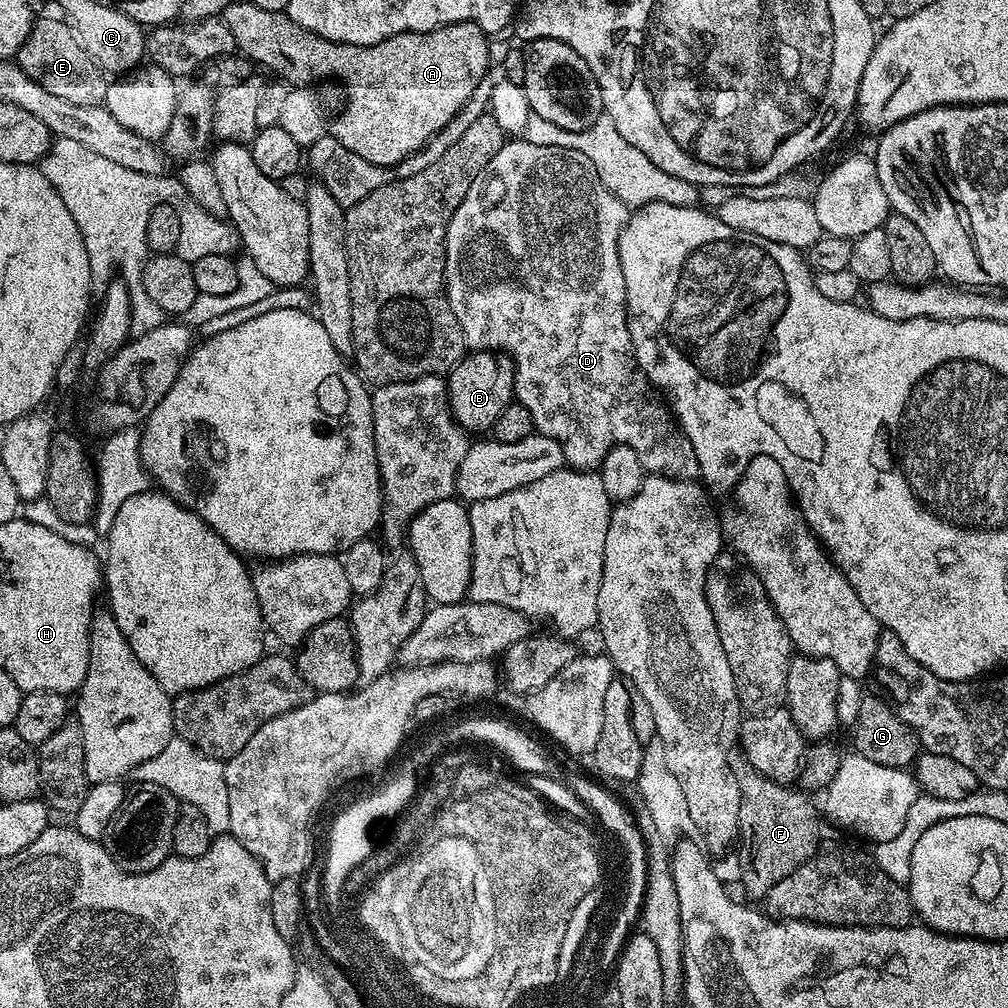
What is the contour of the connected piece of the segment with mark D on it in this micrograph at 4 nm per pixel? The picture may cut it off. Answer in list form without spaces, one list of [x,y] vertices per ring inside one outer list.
[[[523,138],[509,139],[502,150],[498,150],[498,154],[486,162],[474,182],[470,182],[470,190],[466,190],[462,206],[458,206],[458,210],[454,210],[454,218],[450,218],[444,239],[444,293],[448,295],[454,318],[458,318],[458,326],[462,326],[464,342],[469,349],[506,352],[516,361],[515,403],[530,410],[532,426],[537,433],[556,439],[561,444],[567,467],[577,470],[599,469],[615,444],[625,444],[634,450],[634,454],[638,454],[638,462],[642,462],[645,473],[675,480],[699,481],[698,454],[694,454],[690,438],[686,438],[669,405],[661,399],[657,389],[652,387],[638,366],[632,349],[626,306],[626,278],[622,278],[622,262],[618,258],[618,238],[629,215],[628,205],[622,203],[610,190],[606,190],[602,178],[598,178],[598,170],[594,170],[586,154],[578,154],[578,150],[566,150],[562,146],[534,146],[534,142]]]

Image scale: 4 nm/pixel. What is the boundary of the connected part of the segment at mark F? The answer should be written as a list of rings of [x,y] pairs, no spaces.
[[[729,751],[728,761],[740,791],[739,883],[744,884],[750,895],[763,898],[771,888],[778,886],[778,882],[782,882],[782,878],[786,878],[786,874],[794,874],[802,862],[816,853],[822,843],[819,828],[821,817],[817,805],[815,808],[803,791],[766,778],[766,774],[750,766],[743,752]]]

